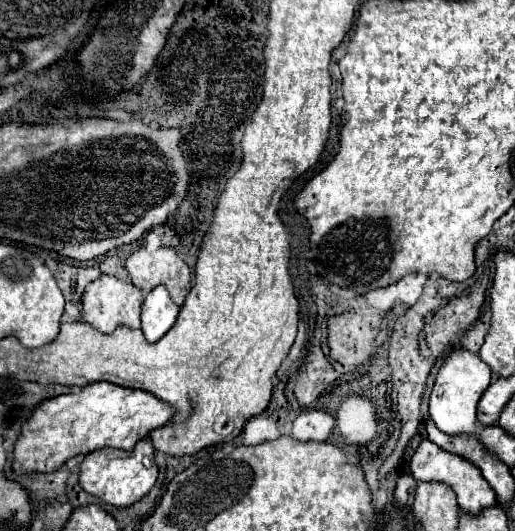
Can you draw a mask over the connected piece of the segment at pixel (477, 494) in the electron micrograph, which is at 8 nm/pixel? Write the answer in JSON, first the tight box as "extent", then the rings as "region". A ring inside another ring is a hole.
{"extent":[410,439,496,515],"region":[[[428,439],[420,443],[420,447],[416,449],[412,461],[410,461],[410,471],[414,475],[414,479],[418,481],[436,481],[436,483],[446,483],[448,487],[452,487],[452,491],[458,497],[458,507],[468,513],[468,515],[480,515],[484,509],[494,507],[496,495],[494,489],[486,483],[486,479],[482,479],[482,473],[478,471],[478,467],[466,463],[466,459],[458,459],[458,455],[450,455],[448,451],[442,451],[438,445],[430,443]]]}

